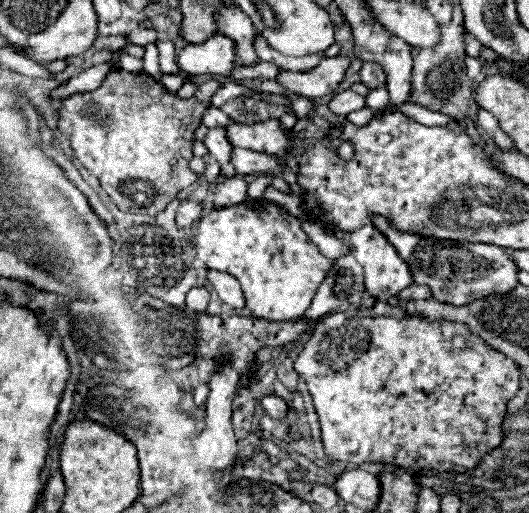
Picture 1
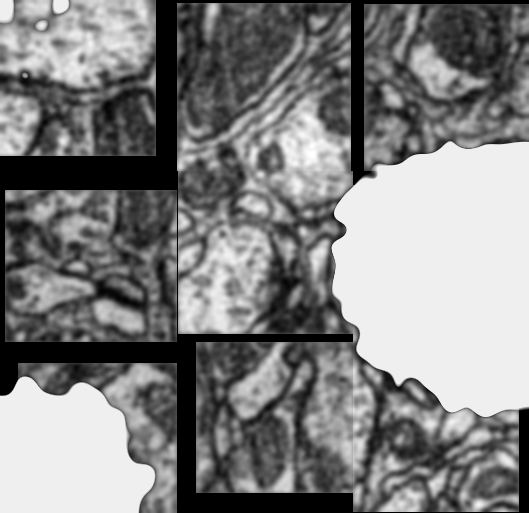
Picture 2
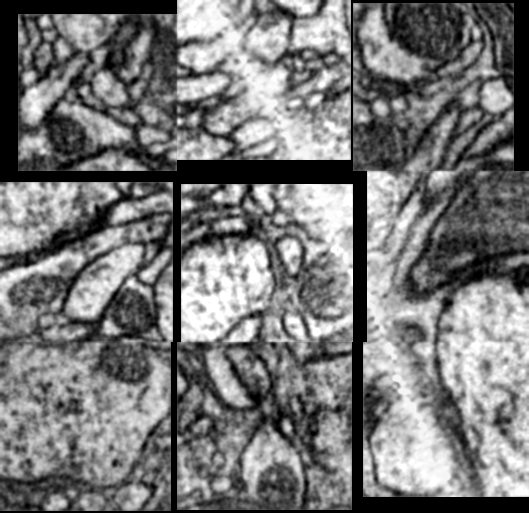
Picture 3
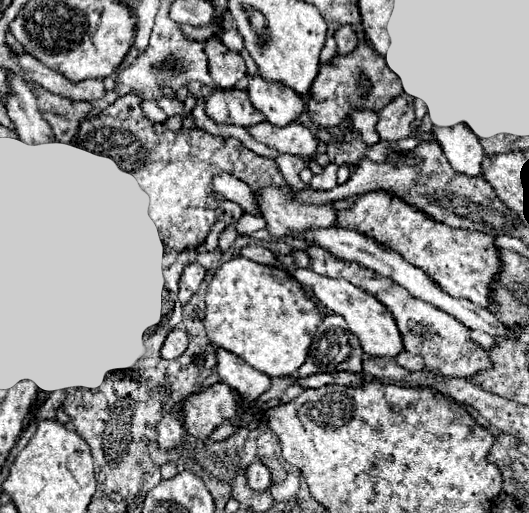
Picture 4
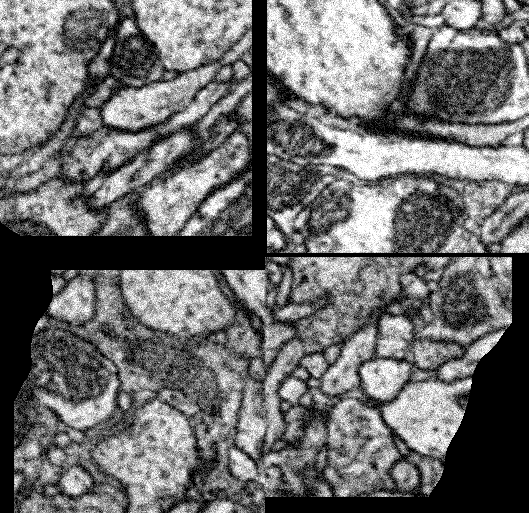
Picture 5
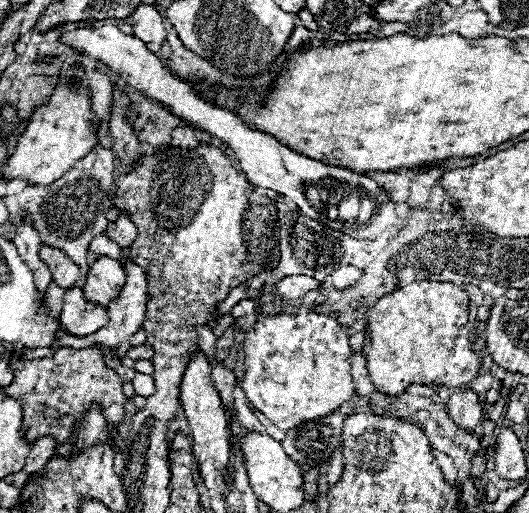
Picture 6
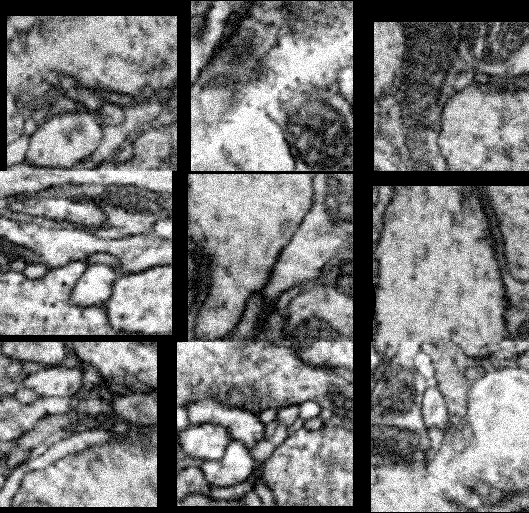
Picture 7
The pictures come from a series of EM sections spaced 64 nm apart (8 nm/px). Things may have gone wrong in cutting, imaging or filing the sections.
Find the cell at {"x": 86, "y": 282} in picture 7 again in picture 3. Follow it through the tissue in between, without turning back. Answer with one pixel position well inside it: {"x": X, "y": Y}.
{"x": 32, "y": 110}

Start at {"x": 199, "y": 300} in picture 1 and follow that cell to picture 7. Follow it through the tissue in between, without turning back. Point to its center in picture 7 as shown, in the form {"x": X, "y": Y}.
{"x": 424, "y": 364}

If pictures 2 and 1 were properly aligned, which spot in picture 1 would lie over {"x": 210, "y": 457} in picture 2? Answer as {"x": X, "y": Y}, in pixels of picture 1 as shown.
{"x": 441, "y": 320}

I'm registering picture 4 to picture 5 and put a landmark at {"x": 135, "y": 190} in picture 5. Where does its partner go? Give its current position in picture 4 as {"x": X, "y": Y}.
{"x": 452, "y": 291}

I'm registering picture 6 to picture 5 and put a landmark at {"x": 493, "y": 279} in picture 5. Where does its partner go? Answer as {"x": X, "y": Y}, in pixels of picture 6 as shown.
{"x": 69, "y": 168}

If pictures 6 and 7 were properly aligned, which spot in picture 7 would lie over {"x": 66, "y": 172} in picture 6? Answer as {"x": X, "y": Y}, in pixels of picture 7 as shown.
{"x": 278, "y": 129}

